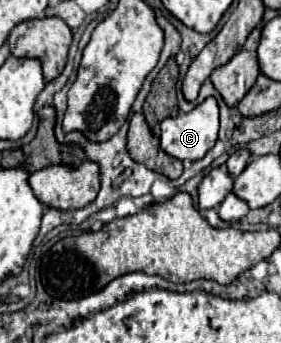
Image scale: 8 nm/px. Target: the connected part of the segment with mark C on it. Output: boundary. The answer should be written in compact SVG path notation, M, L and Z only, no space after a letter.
M207 97L189 113L179 113L177 117L167 117L161 123L161 149L179 161L201 159L217 141L219 131L219 105L215 97Z

